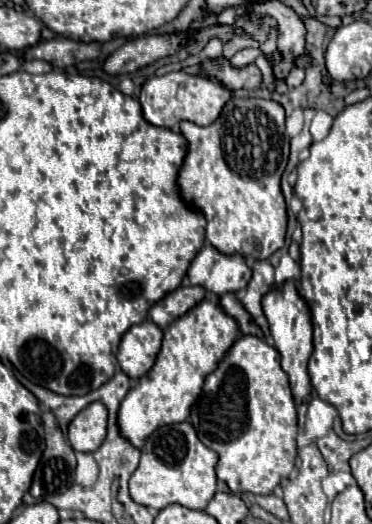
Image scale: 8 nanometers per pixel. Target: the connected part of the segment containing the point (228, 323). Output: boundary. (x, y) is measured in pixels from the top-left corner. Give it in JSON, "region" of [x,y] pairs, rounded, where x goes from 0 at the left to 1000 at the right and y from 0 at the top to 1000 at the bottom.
{"region":[[[546,571],[508,597],[470,609],[438,632],[438,655],[417,697],[368,727],[363,739],[347,742],[341,758],[320,773],[315,815],[325,834],[341,838],[363,857],[379,857],[390,838],[417,819],[497,803],[513,773],[540,750],[551,719],[583,700],[594,681],[626,658],[632,643],[637,616],[562,571]]]}

